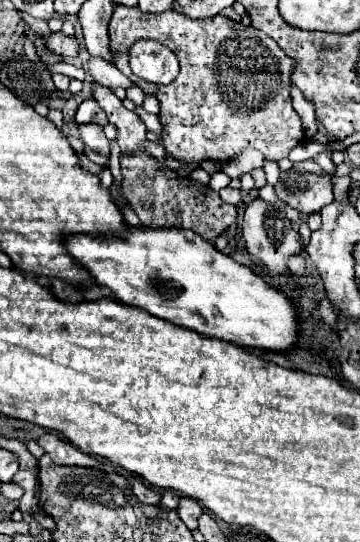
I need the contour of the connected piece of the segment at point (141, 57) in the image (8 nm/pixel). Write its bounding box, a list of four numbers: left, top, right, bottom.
[128,40,178,84]

